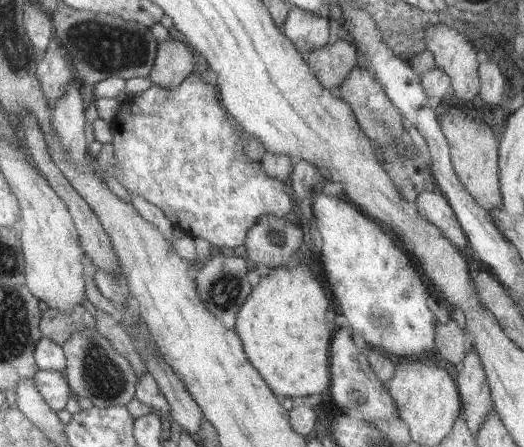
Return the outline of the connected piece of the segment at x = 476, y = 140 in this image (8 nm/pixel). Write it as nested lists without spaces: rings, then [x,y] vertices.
[[[449,109],[441,119],[443,133],[451,141],[451,157],[455,165],[457,177],[471,191],[471,195],[487,209],[495,211],[503,207],[503,189],[501,189],[501,139],[495,135],[491,127],[471,119],[461,111]]]

